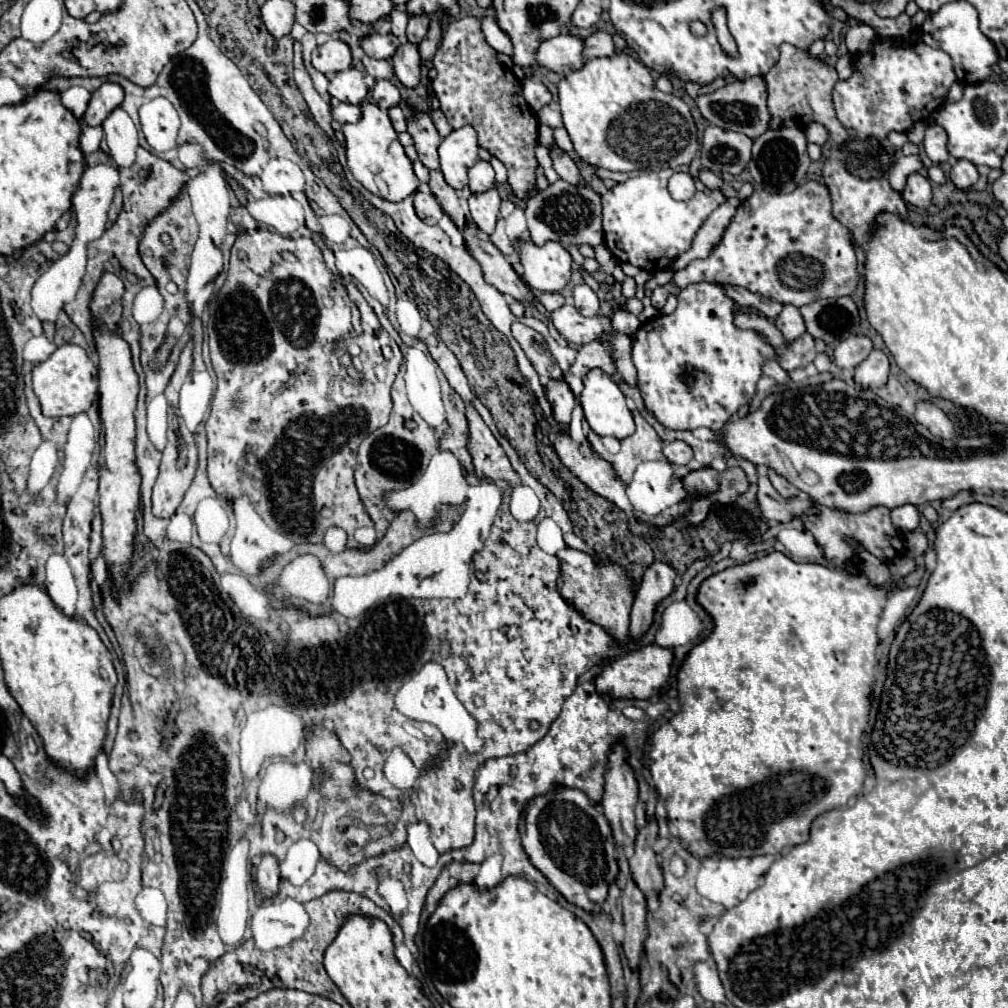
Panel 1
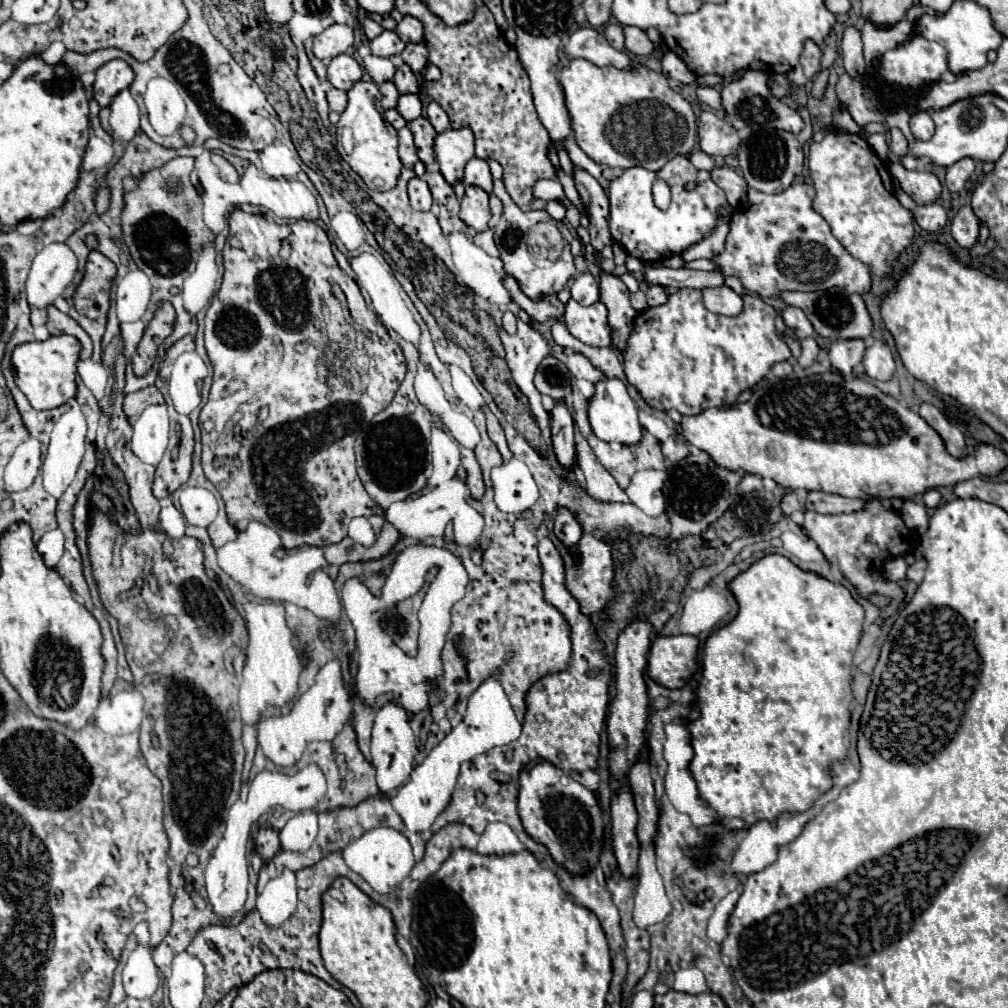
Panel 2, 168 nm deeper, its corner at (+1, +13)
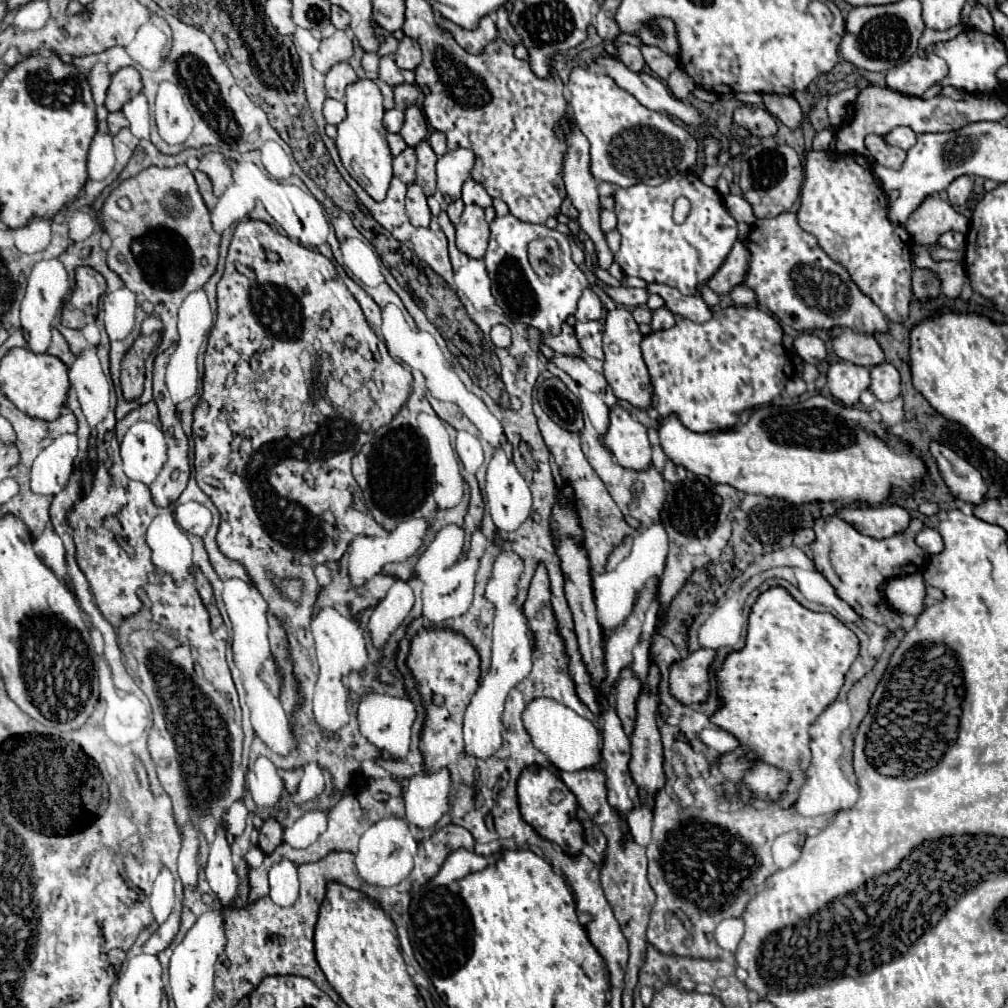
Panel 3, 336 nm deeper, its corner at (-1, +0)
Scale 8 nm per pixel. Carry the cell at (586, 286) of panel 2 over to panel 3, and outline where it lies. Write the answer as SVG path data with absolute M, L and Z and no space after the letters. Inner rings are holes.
M587 287L579 299L575 317L577 317L577 321L589 321L589 319L601 319L601 315L603 315L601 299L595 295L593 289Z

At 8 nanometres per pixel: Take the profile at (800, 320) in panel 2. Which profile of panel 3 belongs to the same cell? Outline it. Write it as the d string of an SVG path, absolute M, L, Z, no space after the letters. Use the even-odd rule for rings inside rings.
M809 331L799 333L793 339L793 347L795 347L795 351L801 355L801 359L805 363L813 363L813 365L817 365L819 361L823 361L825 355L827 355L825 343L815 333L809 333Z

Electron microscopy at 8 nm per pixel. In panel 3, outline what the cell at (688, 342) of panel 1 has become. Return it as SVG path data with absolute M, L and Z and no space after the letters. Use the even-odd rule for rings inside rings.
M725 307L725 309L719 309L713 313L713 319L707 321L707 323L693 323L689 319L679 319L671 329L661 329L661 331L651 331L649 335L643 337L641 341L641 351L643 351L643 359L649 367L649 375L651 375L651 385L653 385L653 397L651 397L651 405L655 407L655 411L661 415L661 417L669 417L669 415L675 415L687 429L691 431L697 431L697 433L707 433L707 431L721 431L721 429L731 429L737 425L739 421L739 413L745 411L745 409L751 409L751 407L757 407L757 405L763 405L763 403L769 403L775 395L779 395L785 387L785 381L789 381L791 377L791 359L783 347L783 329L779 327L777 319L767 311L761 311L759 307Z

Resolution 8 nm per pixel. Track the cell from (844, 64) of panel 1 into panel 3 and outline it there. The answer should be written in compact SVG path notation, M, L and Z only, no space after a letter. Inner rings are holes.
M867 135L865 137L865 147L871 151L871 155L875 157L875 161L879 165L883 165L883 167L899 171L901 165L905 163L905 151L899 149L899 147L889 145L889 143L885 143L877 135Z

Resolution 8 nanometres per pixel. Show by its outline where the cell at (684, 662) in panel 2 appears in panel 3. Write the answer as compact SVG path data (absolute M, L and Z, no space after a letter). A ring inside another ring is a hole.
M699 649L679 659L669 669L669 691L683 703L703 703L709 695L709 665L715 657L713 649Z

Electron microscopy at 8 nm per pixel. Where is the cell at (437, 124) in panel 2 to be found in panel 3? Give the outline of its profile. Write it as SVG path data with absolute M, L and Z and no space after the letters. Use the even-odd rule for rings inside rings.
M433 129L433 131L431 131L431 135L429 135L429 145L431 145L431 149L433 149L437 155L447 153L447 145L445 145L445 133L443 133L443 131Z

